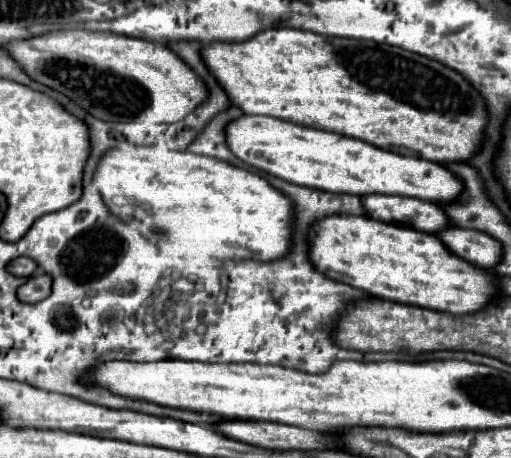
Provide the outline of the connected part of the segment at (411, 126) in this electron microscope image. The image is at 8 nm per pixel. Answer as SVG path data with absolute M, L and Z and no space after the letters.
M268 28L244 42L210 42L202 46L200 56L230 102L244 114L274 116L318 130L348 134L382 150L428 158L430 162L464 162L482 142L486 106L478 92L458 72L398 46L322 36L294 28Z

